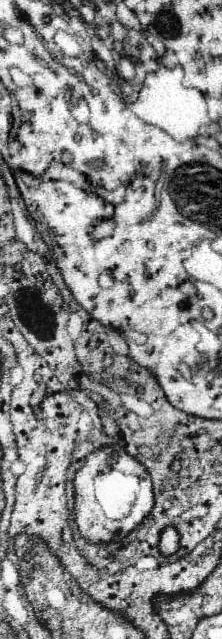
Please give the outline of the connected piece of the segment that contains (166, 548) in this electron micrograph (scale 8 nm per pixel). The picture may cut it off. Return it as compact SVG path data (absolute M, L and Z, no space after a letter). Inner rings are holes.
M168 526L162 530L160 534L160 542L158 542L158 552L162 556L172 556L176 554L180 548L180 532L174 526Z

